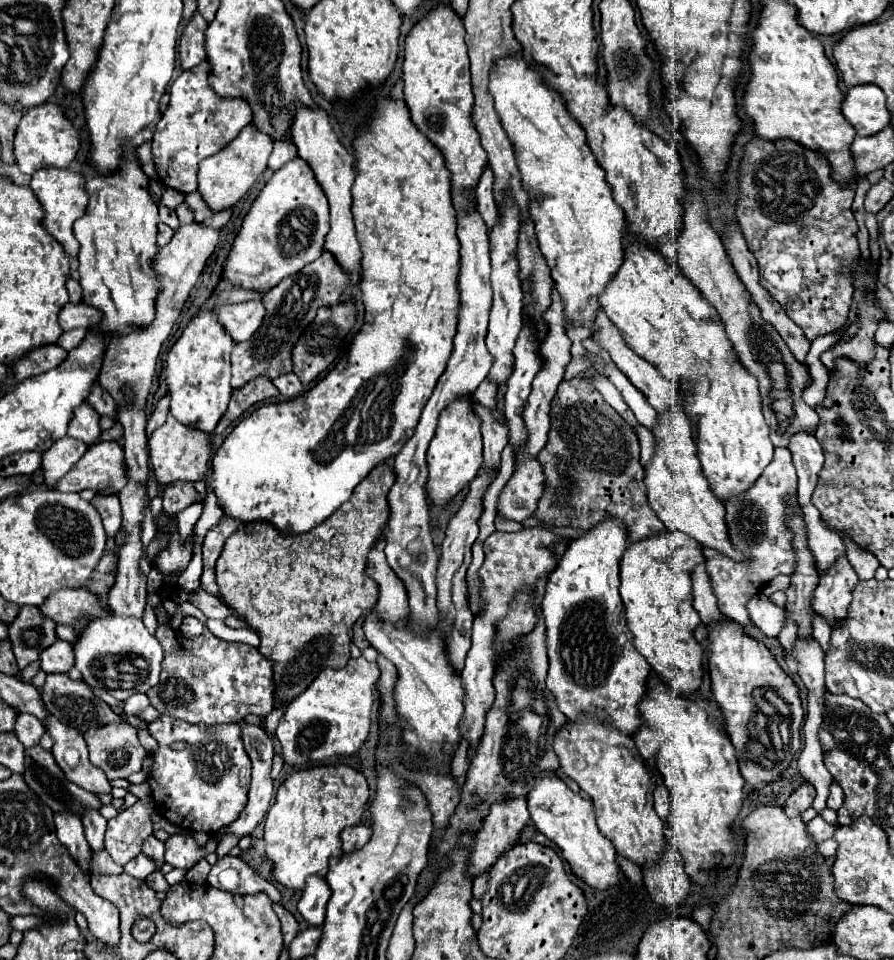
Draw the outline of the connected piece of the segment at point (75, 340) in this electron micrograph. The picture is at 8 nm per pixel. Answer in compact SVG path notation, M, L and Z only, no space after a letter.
M78 328L78 330L72 330L72 332L64 332L64 334L60 336L58 344L60 344L64 350L72 350L72 348L76 348L76 346L82 342L84 334L86 334L84 328Z

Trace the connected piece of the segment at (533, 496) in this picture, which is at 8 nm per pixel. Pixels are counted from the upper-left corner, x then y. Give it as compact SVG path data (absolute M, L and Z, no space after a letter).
M524 458L522 466L514 470L512 478L508 480L508 484L504 486L504 490L500 494L498 514L504 516L504 518L510 518L510 520L516 520L516 522L522 522L524 518L530 518L532 512L536 510L536 504L538 504L538 500L542 496L542 490L544 490L544 474L542 474L540 462Z

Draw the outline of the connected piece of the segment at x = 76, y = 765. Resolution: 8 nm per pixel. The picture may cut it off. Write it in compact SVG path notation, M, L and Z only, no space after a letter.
M52 714L46 716L46 728L48 734L54 738L52 754L58 766L64 770L66 778L94 794L112 794L112 786L110 780L106 780L106 774L90 764L88 748L82 734L74 728L64 726Z

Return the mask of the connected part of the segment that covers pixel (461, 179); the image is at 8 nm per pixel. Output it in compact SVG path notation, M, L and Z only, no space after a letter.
M438 4L432 8L426 16L422 16L410 30L410 34L404 40L404 100L408 104L412 122L440 148L440 152L446 158L446 166L452 172L452 196L454 200L460 200L460 206L470 200L474 184L478 184L480 174L484 172L488 164L488 156L480 144L480 136L472 124L472 86L470 86L470 58L468 48L464 42L464 20L458 16L458 12L450 4Z

